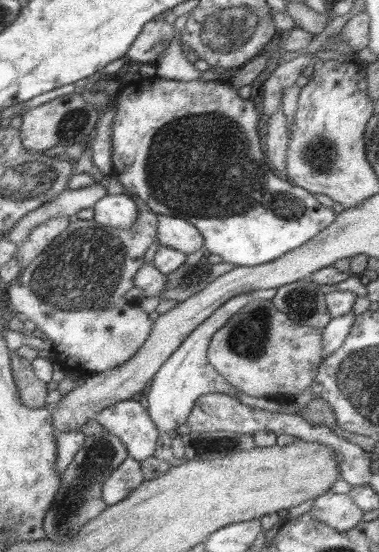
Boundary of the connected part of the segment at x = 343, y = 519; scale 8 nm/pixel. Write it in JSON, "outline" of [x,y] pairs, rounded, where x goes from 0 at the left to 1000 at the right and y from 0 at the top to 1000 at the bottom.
{"outline":[[[858,891],[826,908],[815,935],[889,964],[910,964],[937,955],[958,935],[953,924],[916,893]]]}

